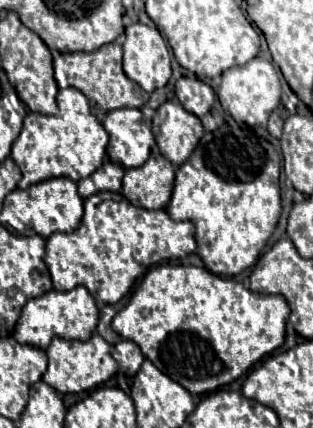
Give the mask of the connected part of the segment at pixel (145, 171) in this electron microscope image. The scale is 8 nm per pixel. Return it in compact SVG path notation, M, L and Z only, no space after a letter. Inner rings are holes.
M156 148L146 164L126 170L122 181L122 196L134 206L146 210L162 210L168 206L174 188L174 164L170 164Z

